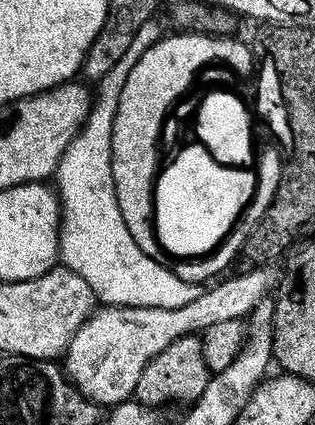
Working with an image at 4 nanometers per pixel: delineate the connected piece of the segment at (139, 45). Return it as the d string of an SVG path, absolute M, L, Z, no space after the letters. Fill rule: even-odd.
M153 16L146 20L146 24L142 24L142 28L134 32L130 45L115 62L114 68L110 68L110 72L106 72L106 76L95 83L88 119L60 157L60 165L56 167L54 175L61 211L67 215L62 234L65 239L72 238L68 251L67 246L63 251L63 265L78 272L82 280L86 280L86 284L90 284L90 288L95 290L101 303L113 306L149 306L169 310L190 304L190 300L194 300L202 292L197 283L179 278L173 270L159 266L154 259L146 256L146 252L142 252L142 248L138 248L138 244L130 241L128 229L118 208L117 189L114 188L112 122L118 112L118 100L122 96L122 88L126 88L126 76L130 76L134 64L142 60L142 52L160 42L164 34L163 28L159 17ZM84 214L100 214L100 222L104 226L92 227L91 220L84 218Z

